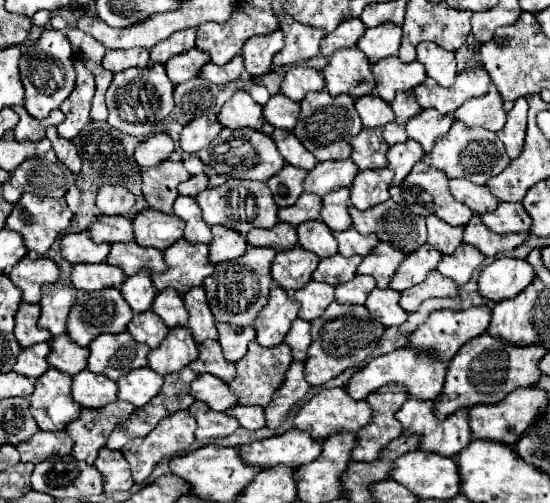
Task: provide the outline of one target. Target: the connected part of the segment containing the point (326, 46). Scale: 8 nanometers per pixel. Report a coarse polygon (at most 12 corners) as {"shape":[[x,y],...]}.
{"shape":[[347,19],[325,35],[321,55],[355,47],[365,33],[361,19]]}

